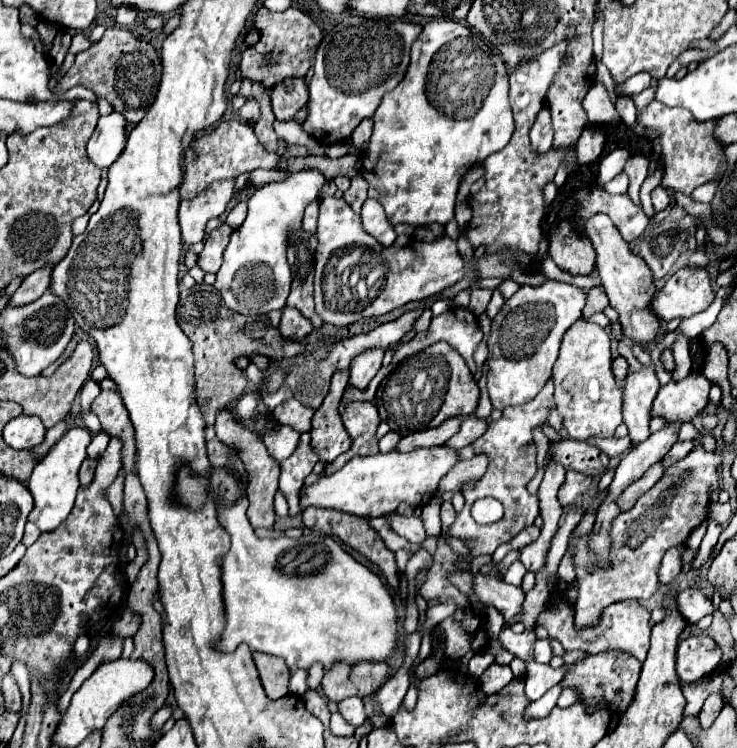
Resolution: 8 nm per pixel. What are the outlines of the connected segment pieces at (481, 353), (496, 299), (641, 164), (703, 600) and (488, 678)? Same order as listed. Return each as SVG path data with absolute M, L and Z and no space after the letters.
M484 338L481 343L478 345L475 353L474 353L474 359L476 361L477 365L477 373L475 373L474 378L475 380L479 380L481 377L481 366L484 364L485 360L488 357L488 347L486 339Z
M495 289L495 291L493 291L493 297L491 297L491 301L489 301L489 305L487 305L487 311L485 311L489 319L493 319L493 317L495 317L497 313L499 313L499 309L501 309L501 305L503 305L503 301L505 301L505 299L503 299L503 297L499 295L499 291Z
M641 155L629 157L625 163L625 173L629 175L629 191L627 195L637 203L639 201L639 189L643 185L643 181L647 179L647 169L649 169L649 161Z
M689 587L687 591L681 591L677 595L677 609L681 617L685 617L689 623L697 623L701 617L711 615L715 611L713 603L694 587Z
M493 663L491 667L485 669L485 673L479 677L479 683L481 683L481 691L485 695L493 695L493 693L499 693L501 687L509 685L513 679L513 673L509 669L509 665L497 665Z

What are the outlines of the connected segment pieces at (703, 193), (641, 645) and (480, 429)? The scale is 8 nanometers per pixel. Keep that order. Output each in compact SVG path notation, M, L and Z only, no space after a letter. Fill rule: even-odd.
M709 181L701 187L697 187L693 193L691 193L691 199L697 201L697 203L709 203L713 199L713 193L715 193L715 187L717 187L719 181Z
M549 601L547 611L539 613L535 623L543 625L549 631L549 637L557 639L563 645L563 649L567 649L567 651L581 649L581 651L587 651L587 653L603 653L603 651L609 651L609 649L619 649L619 651L625 651L625 653L637 657L639 661L645 661L647 651L649 651L649 633L651 633L649 611L645 607L641 607L637 601L623 601L623 603L613 603L613 605L605 607L601 611L599 623L591 625L589 629L587 627L583 627L583 629L575 627L573 605L551 603Z
M469 415L463 419L461 431L457 435L453 435L447 445L453 445L453 449L461 449L465 445L471 445L475 439L479 439L491 425L491 419L479 419L475 415Z

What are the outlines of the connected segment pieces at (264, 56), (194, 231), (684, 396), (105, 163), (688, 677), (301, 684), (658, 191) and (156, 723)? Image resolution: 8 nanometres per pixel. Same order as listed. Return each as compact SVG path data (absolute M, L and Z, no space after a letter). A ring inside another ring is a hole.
M261 7L253 15L253 25L261 33L261 37L253 47L245 49L241 55L239 71L241 71L243 79L261 83L263 87L271 89L289 77L305 77L307 75L307 71L313 63L315 51L323 39L323 31L309 15L305 15L293 7L289 7L283 13L271 13L265 7Z
M217 181L213 189L197 195L191 201L181 201L179 205L179 225L185 243L201 243L205 237L205 225L209 219L219 217L229 199L233 197L235 181Z
M695 373L679 383L669 381L665 387L659 389L651 415L661 415L671 423L689 423L697 413L707 407L711 385L713 383L709 379Z
M119 113L99 117L99 123L87 141L87 157L99 169L109 169L109 165L121 155L125 147L125 119Z
M691 635L677 645L677 675L681 681L691 683L719 667L721 651L707 635Z
M295 671L291 675L291 683L289 683L289 693L291 695L303 695L307 691L307 677L309 673L307 671Z
M659 185L653 189L651 193L651 199L653 199L653 207L655 211L665 211L669 205L671 205L671 199L669 199L669 193Z
M169 705L161 707L161 709L159 709L159 711L157 711L151 719L151 728L155 731L160 730L163 723L165 723L169 717L171 717L171 707L169 707Z

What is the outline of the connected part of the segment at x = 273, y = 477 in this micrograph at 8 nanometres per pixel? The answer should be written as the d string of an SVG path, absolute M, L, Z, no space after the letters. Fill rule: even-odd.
M223 409L219 415L217 415L217 421L215 421L215 431L217 431L217 439L221 439L225 445L231 445L231 447L237 447L239 451L239 457L245 465L245 471L247 471L247 497L249 497L249 509L247 509L247 517L251 521L253 527L265 527L265 529L271 529L275 525L275 509L273 509L273 495L277 491L277 479L279 479L279 463L267 453L263 441L251 431L247 429L245 425L241 425L227 409Z

